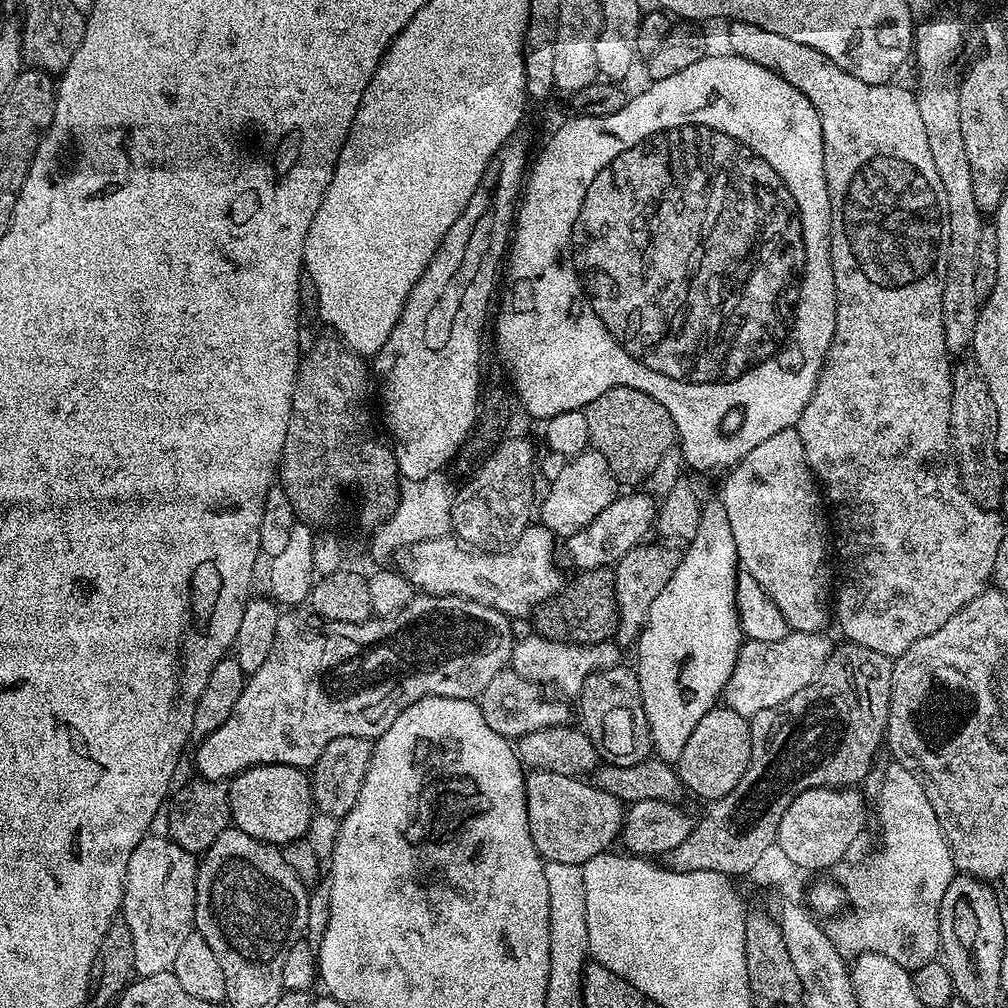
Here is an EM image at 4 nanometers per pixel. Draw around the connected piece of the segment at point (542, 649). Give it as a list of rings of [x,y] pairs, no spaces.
[[[535,634],[525,641],[517,640],[513,643],[510,668],[537,686],[549,684],[550,687],[557,688],[561,692],[557,692],[561,697],[576,698],[579,697],[582,686],[586,678],[590,678],[590,674],[615,668],[621,663],[620,652],[622,652],[621,645],[611,639],[604,640],[600,644],[563,644]]]

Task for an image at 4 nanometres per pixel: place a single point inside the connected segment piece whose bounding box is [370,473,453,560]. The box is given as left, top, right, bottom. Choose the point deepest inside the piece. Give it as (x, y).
(417, 517)

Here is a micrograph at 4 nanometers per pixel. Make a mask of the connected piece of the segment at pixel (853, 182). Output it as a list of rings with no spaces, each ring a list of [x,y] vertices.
[[[737,20],[729,23],[727,28],[728,44],[732,47],[729,48],[731,55],[741,56],[750,62],[758,62],[758,66],[766,66],[766,70],[777,72],[786,82],[790,82],[790,86],[794,86],[806,98],[810,98],[818,114],[818,122],[822,124],[824,173],[832,211],[830,254],[836,287],[836,317],[834,318],[834,338],[824,359],[818,382],[814,386],[814,394],[810,402],[806,402],[806,410],[802,410],[800,419],[796,421],[794,427],[802,438],[802,450],[806,450],[806,462],[810,466],[812,475],[822,485],[827,503],[831,507],[832,504],[836,507],[834,528],[835,531],[836,528],[840,531],[840,556],[844,559],[844,581],[841,584],[839,581],[838,591],[834,596],[835,619],[836,616],[840,619],[840,628],[848,635],[845,637],[851,643],[866,646],[878,654],[895,658],[910,650],[910,646],[914,646],[918,638],[926,638],[926,634],[934,634],[934,630],[946,626],[951,616],[958,614],[958,610],[974,602],[978,594],[986,591],[996,570],[998,546],[1002,546],[1002,538],[1006,535],[1005,521],[999,511],[989,510],[970,499],[962,483],[957,457],[954,455],[954,429],[950,418],[954,364],[950,359],[946,346],[946,334],[942,326],[942,286],[946,278],[946,238],[948,237],[946,190],[942,190],[942,182],[938,179],[938,170],[930,154],[930,142],[926,142],[926,125],[922,123],[916,94],[911,87],[899,88],[896,82],[887,84],[862,82],[862,78],[854,78],[854,74],[846,74],[846,70],[830,62],[826,54],[802,42],[793,42],[782,34],[770,34],[770,30],[762,30],[762,26]]]

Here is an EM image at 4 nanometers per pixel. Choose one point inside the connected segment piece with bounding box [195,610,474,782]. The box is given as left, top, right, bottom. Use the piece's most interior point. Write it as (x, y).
(288, 713)

